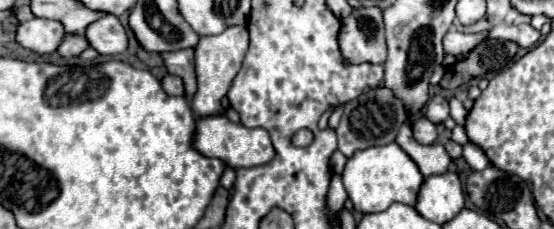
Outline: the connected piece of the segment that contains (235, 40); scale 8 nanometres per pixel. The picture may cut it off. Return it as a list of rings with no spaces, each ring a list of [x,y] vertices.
[[[228,27],[222,35],[216,37],[202,37],[196,45],[196,77],[198,77],[198,89],[196,95],[190,101],[190,107],[196,117],[216,117],[224,115],[222,97],[226,97],[232,79],[240,71],[240,65],[244,61],[244,55],[248,51],[248,31],[246,27]]]

